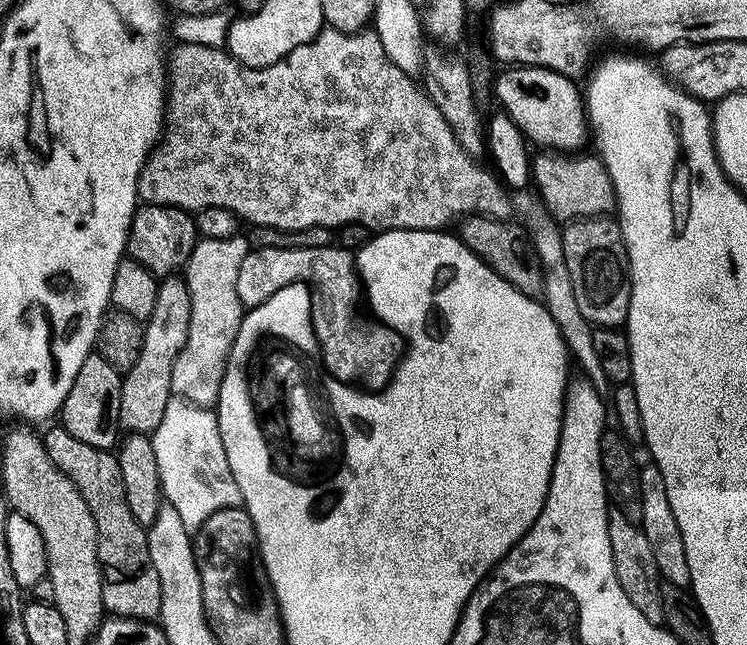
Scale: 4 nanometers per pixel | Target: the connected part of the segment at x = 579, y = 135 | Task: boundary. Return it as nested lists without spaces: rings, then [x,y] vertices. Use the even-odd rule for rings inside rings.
[[[512,66],[494,80],[494,100],[501,104],[503,115],[509,116],[519,126],[520,132],[533,145],[541,144],[544,150],[576,154],[590,140],[586,115],[586,100],[576,89],[577,81],[549,68]]]

